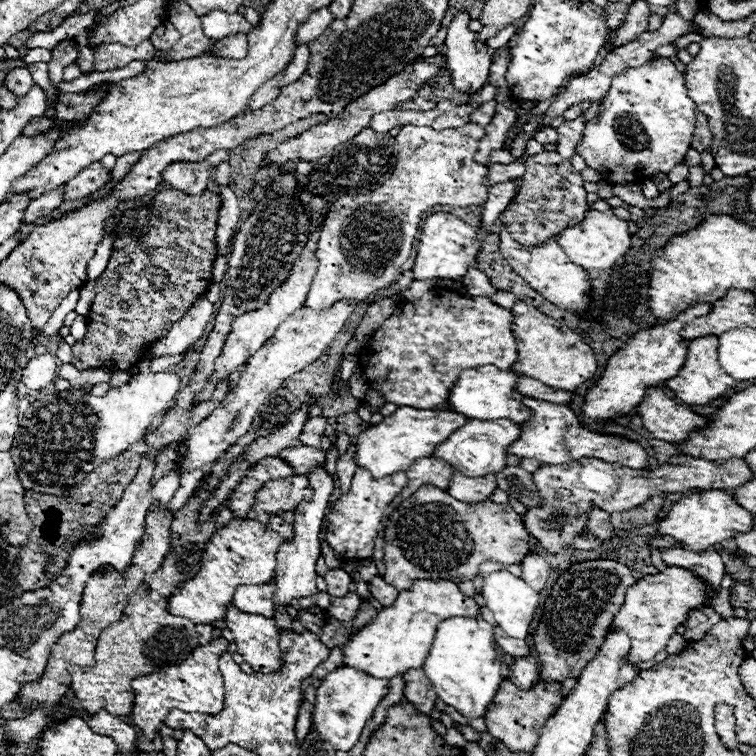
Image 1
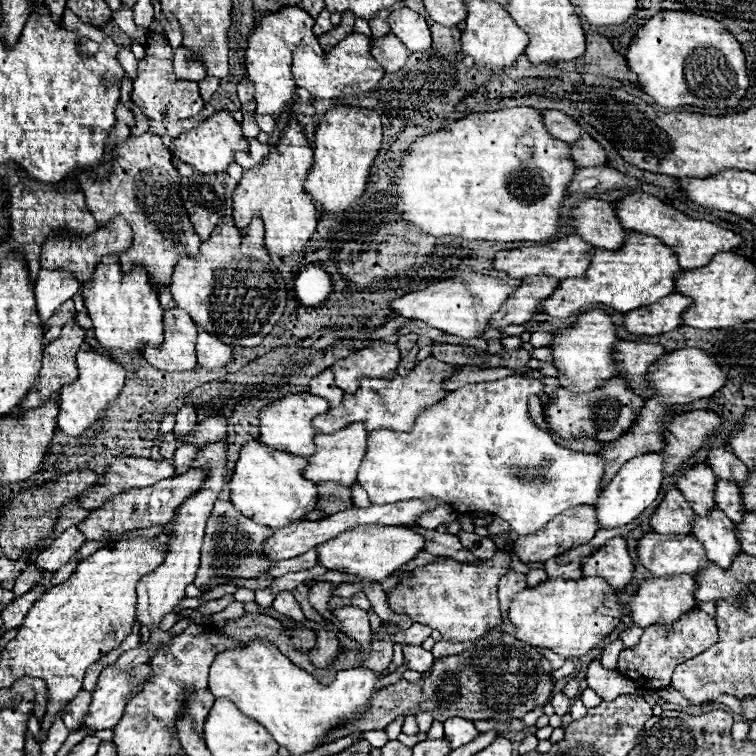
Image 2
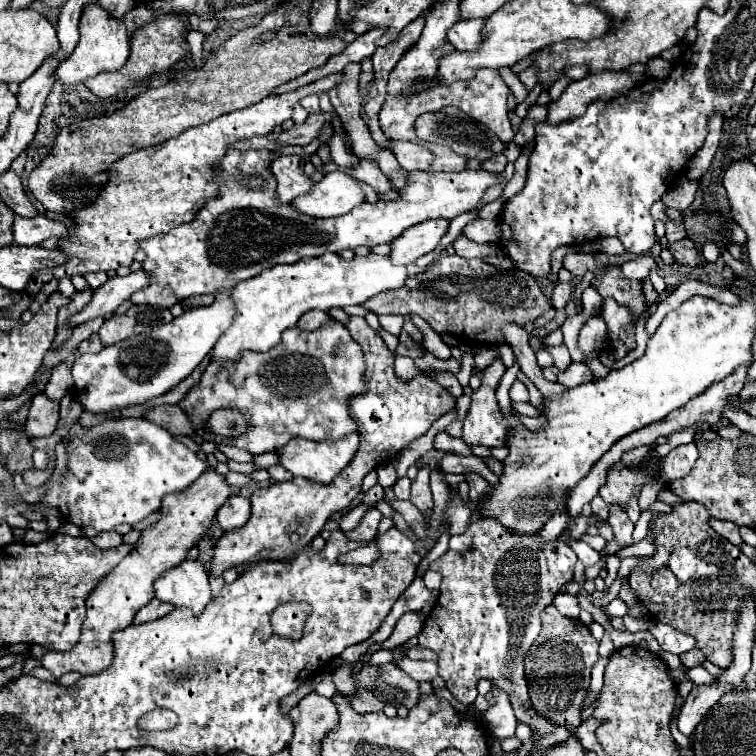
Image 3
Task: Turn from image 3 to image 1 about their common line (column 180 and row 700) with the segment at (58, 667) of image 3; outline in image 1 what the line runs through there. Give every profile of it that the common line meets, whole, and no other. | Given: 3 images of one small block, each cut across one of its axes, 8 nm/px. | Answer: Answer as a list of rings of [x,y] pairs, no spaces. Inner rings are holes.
[[[502,680],[492,704],[488,706],[484,720],[488,726],[488,732],[504,742],[512,752],[532,752],[532,748],[538,742],[540,730],[546,724],[546,720],[556,712],[560,702],[564,700],[562,686],[558,682],[538,682],[530,690],[516,688],[510,680]]]

